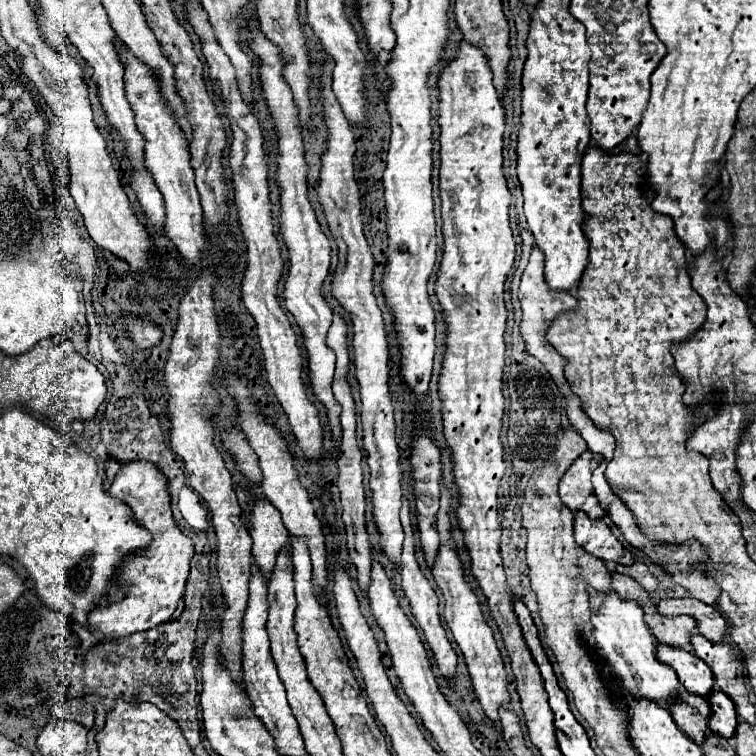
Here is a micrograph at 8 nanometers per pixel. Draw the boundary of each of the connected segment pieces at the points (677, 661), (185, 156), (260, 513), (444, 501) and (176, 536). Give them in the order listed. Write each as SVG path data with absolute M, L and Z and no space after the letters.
M661 642L655 644L655 652L657 652L659 662L675 670L685 690L699 694L699 696L707 696L713 690L715 678L711 674L711 668L701 658L697 658L693 652L685 648L677 648L677 646L667 646Z
M125 46L121 48L117 58L125 66L125 98L135 114L135 126L145 138L145 166L165 200L165 234L183 254L185 262L189 266L197 266L205 248L201 226L203 210L193 182L187 138L175 120L175 112L167 106L165 98L161 96L157 74L151 72L151 68L145 62L139 62L139 58L135 58L135 54L131 54L131 50L127 50Z
M257 498L255 508L251 512L251 530L253 538L253 562L263 570L263 578L271 578L271 570L275 568L275 558L279 550L287 542L287 528L283 526L279 510L267 498Z
M443 486L441 490L441 508L439 508L439 514L437 514L437 530L439 530L439 538L441 538L441 548L439 548L439 554L437 554L437 562L435 562L435 568L431 570L437 586L441 588L443 592L443 598L445 598L445 610L443 610L443 616L445 616L445 622L447 626L451 628L453 632L453 638L463 654L463 660L469 668L469 676L471 676L471 682L473 682L473 690L479 698L479 704L483 706L485 714L489 716L489 720L501 728L499 724L499 706L507 706L509 704L509 692L507 692L507 674L505 674L505 666L503 666L503 658L495 646L495 640L493 640L493 632L491 628L487 626L485 618L483 618L483 612L481 612L481 606L479 606L479 600L477 596L473 594L473 590L469 588L465 576L463 576L463 568L461 568L461 560L455 552L453 546L449 546L449 540L451 540L451 532L449 532L449 490Z
M147 460L121 464L109 488L109 494L129 504L129 508L135 512L135 520L151 532L153 542L149 548L129 554L125 558L125 564L119 568L117 580L119 586L127 588L127 598L123 598L121 602L109 602L107 606L97 606L97 610L89 614L89 630L93 634L103 634L105 640L131 636L135 632L143 632L171 620L179 598L185 592L189 562L193 558L193 542L177 528L173 520L167 478L155 464Z

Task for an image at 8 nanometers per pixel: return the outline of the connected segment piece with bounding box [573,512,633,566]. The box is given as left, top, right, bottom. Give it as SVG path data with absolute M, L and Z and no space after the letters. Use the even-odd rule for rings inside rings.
M575 512L575 540L589 554L617 564L633 564L633 554L615 538L611 528L603 520L591 520L583 512Z

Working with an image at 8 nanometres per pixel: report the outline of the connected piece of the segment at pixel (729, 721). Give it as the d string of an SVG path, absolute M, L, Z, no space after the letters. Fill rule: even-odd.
M713 690L707 700L711 702L709 728L715 734L723 734L725 738L731 738L735 734L735 726L737 726L737 714L735 714L735 706L733 706L731 698L727 698L723 692Z

